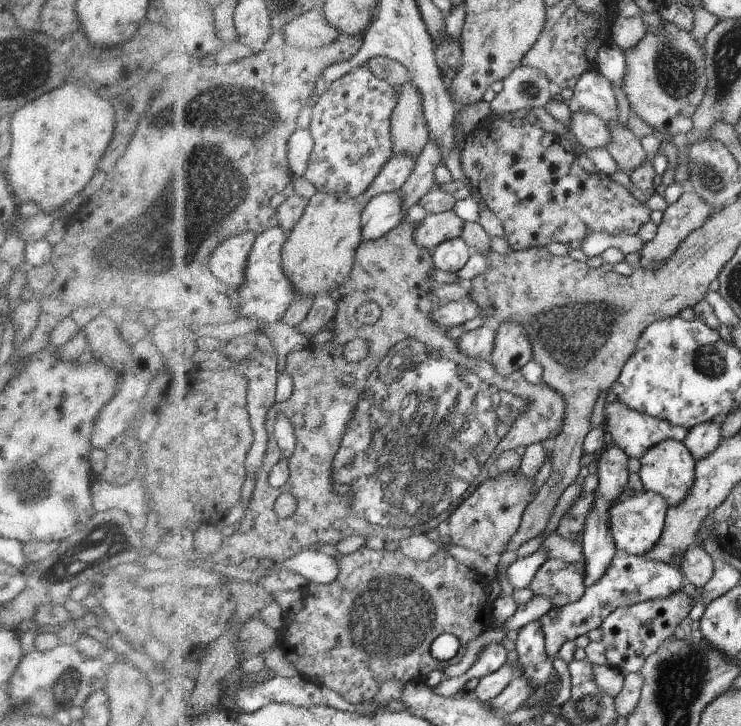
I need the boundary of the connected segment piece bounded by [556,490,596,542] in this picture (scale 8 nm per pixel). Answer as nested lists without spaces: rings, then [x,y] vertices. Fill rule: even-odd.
[[[583,491],[575,500],[570,509],[562,516],[556,532],[566,540],[572,542],[582,542],[584,534],[586,516],[593,509],[594,492]]]

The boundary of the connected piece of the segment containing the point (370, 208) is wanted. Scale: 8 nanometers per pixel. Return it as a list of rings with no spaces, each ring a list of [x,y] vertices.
[[[388,192],[376,196],[367,207],[363,217],[364,241],[380,240],[404,221],[404,196],[398,192]]]

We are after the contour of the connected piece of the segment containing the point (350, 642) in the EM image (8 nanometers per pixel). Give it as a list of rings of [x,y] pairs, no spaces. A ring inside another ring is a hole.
[[[370,534],[364,550],[338,559],[340,576],[332,584],[311,583],[301,606],[284,613],[275,646],[284,650],[303,676],[332,688],[348,702],[359,705],[374,700],[388,676],[394,676],[392,660],[396,656],[404,658],[396,678],[408,680],[414,674],[416,682],[424,683],[432,670],[458,664],[468,642],[484,632],[484,616],[490,612],[484,582],[476,571],[452,558],[444,546],[428,560],[416,560],[401,548],[374,548]],[[358,584],[366,584],[365,593],[356,592]],[[444,633],[457,636],[462,646],[450,663],[438,662],[430,654],[432,642]]]

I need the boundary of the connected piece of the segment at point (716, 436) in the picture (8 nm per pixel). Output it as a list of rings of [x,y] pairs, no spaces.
[[[711,422],[698,424],[689,430],[684,443],[689,447],[694,458],[704,460],[708,454],[714,454],[722,439],[721,425]]]

